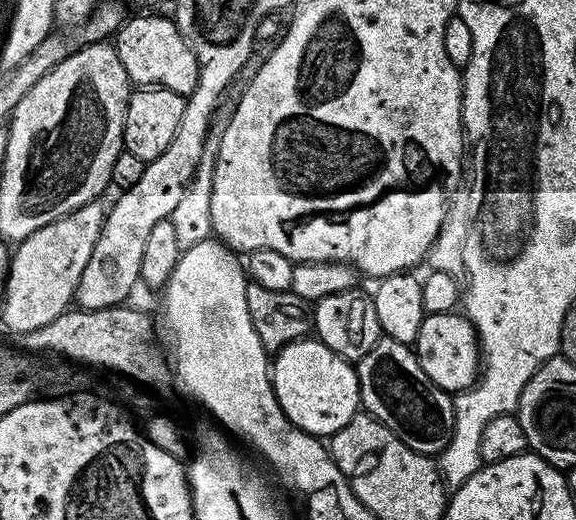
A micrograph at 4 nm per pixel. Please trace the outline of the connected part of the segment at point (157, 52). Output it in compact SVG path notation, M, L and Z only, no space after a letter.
M128 16L114 34L113 44L132 86L158 87L189 95L199 85L199 61L190 41L181 35L170 16Z

